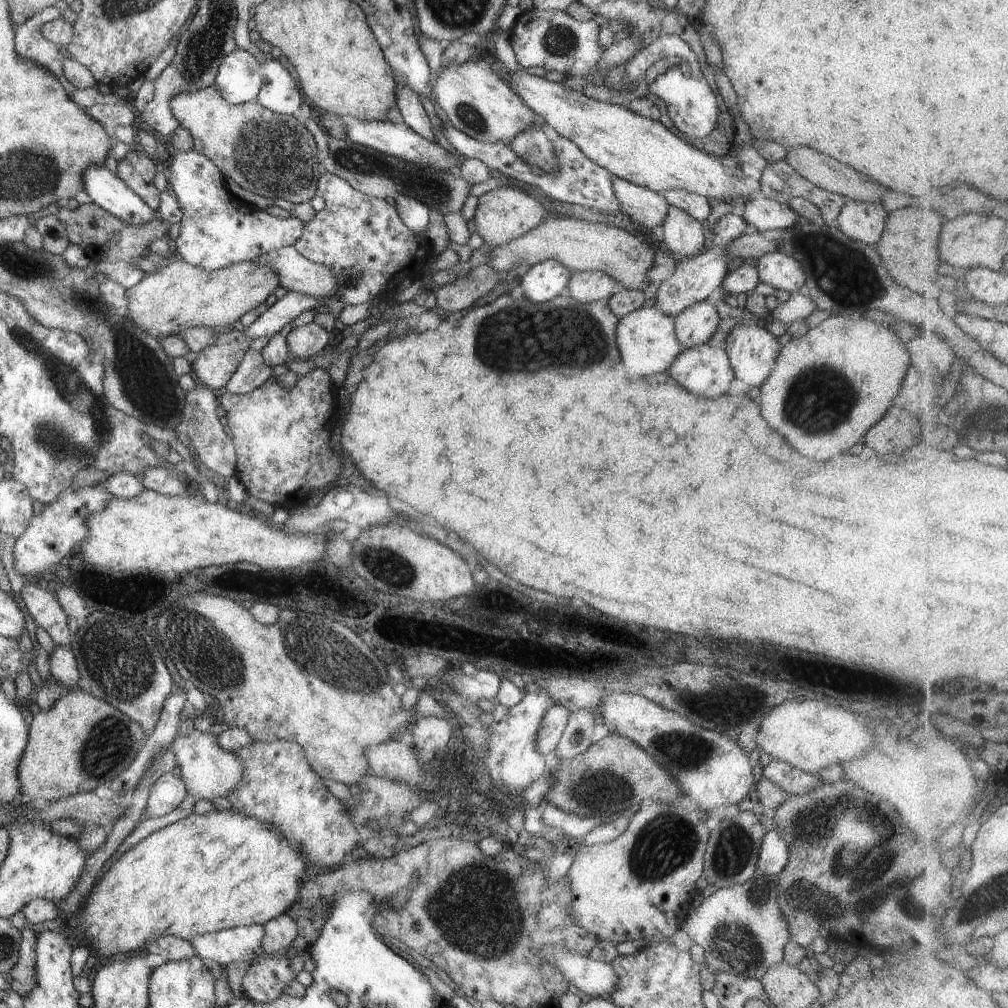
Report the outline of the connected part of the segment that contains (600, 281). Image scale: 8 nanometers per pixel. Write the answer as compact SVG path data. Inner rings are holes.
M576 271L570 278L570 297L582 303L592 303L604 299L607 301L614 294L617 283L612 276L601 271Z

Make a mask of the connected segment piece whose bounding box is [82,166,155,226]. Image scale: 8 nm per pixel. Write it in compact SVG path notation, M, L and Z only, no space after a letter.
M106 166L86 168L82 180L93 202L126 224L142 226L154 218L155 211Z

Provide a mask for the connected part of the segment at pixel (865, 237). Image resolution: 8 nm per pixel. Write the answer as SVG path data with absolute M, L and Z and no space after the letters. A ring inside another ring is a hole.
M851 201L838 216L838 229L846 237L874 248L884 234L888 215L880 203Z

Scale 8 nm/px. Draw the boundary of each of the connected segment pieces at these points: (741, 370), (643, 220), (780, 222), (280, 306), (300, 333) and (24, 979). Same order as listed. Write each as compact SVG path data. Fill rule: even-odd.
M759 324L736 326L724 345L736 379L760 387L774 369L781 345Z
M613 175L612 186L620 202L621 211L634 224L638 224L639 230L646 234L660 234L661 226L670 210L670 204L663 194Z
M760 198L744 202L746 210L742 219L753 224L762 234L774 234L779 230L792 228L801 215L787 204L776 202L773 198Z
M288 291L284 298L280 298L276 304L272 304L264 314L256 319L256 322L243 329L244 334L250 340L259 337L273 337L303 312L323 309L322 301L318 298L312 298L312 296Z
M312 322L306 326L293 328L286 337L286 341L292 356L308 359L317 353L322 353L328 344L329 337L330 333Z
M32 928L22 929L22 951L20 960L8 973L12 980L11 988L22 996L32 992L32 986L36 984L36 972L34 972L34 960L36 955L37 934Z

